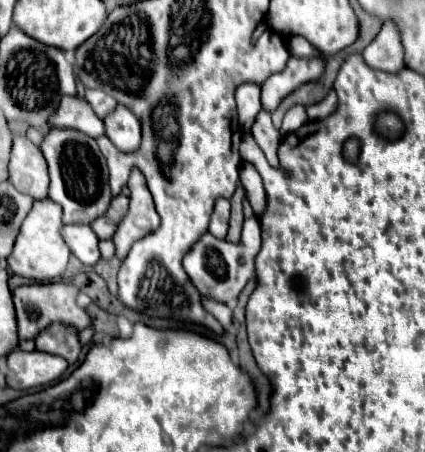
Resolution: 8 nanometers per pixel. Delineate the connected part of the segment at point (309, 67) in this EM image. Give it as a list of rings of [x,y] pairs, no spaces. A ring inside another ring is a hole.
[[[290,55],[286,67],[280,73],[270,75],[262,83],[262,107],[268,111],[274,111],[282,97],[304,85],[306,81],[314,81],[322,75],[322,69],[326,67],[326,57],[296,57]]]

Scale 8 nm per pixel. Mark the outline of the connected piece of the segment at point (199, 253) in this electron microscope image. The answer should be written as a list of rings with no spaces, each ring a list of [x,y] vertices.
[[[250,217],[244,221],[244,229],[242,229],[242,237],[238,243],[228,243],[224,239],[216,239],[210,233],[204,233],[194,247],[190,247],[188,255],[184,255],[184,271],[188,273],[192,285],[208,297],[214,297],[222,303],[234,305],[234,301],[238,299],[240,291],[244,289],[244,285],[256,277],[254,271],[254,257],[260,249],[260,223],[258,219]]]

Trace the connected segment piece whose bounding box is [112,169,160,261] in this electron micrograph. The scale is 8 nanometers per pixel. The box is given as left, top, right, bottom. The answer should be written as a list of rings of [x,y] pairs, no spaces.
[[[132,169],[130,179],[128,179],[128,187],[132,191],[130,211],[120,221],[120,225],[118,225],[118,229],[112,237],[112,241],[116,245],[116,257],[120,261],[128,255],[134,241],[138,241],[140,237],[156,231],[158,225],[160,225],[160,217],[154,209],[152,195],[146,187],[146,179],[140,173],[140,169]]]

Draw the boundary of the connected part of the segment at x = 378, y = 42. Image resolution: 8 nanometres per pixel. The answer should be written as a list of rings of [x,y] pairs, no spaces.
[[[386,21],[378,37],[362,51],[362,59],[366,65],[378,71],[400,71],[404,67],[402,39],[398,33],[398,25],[394,21]]]

